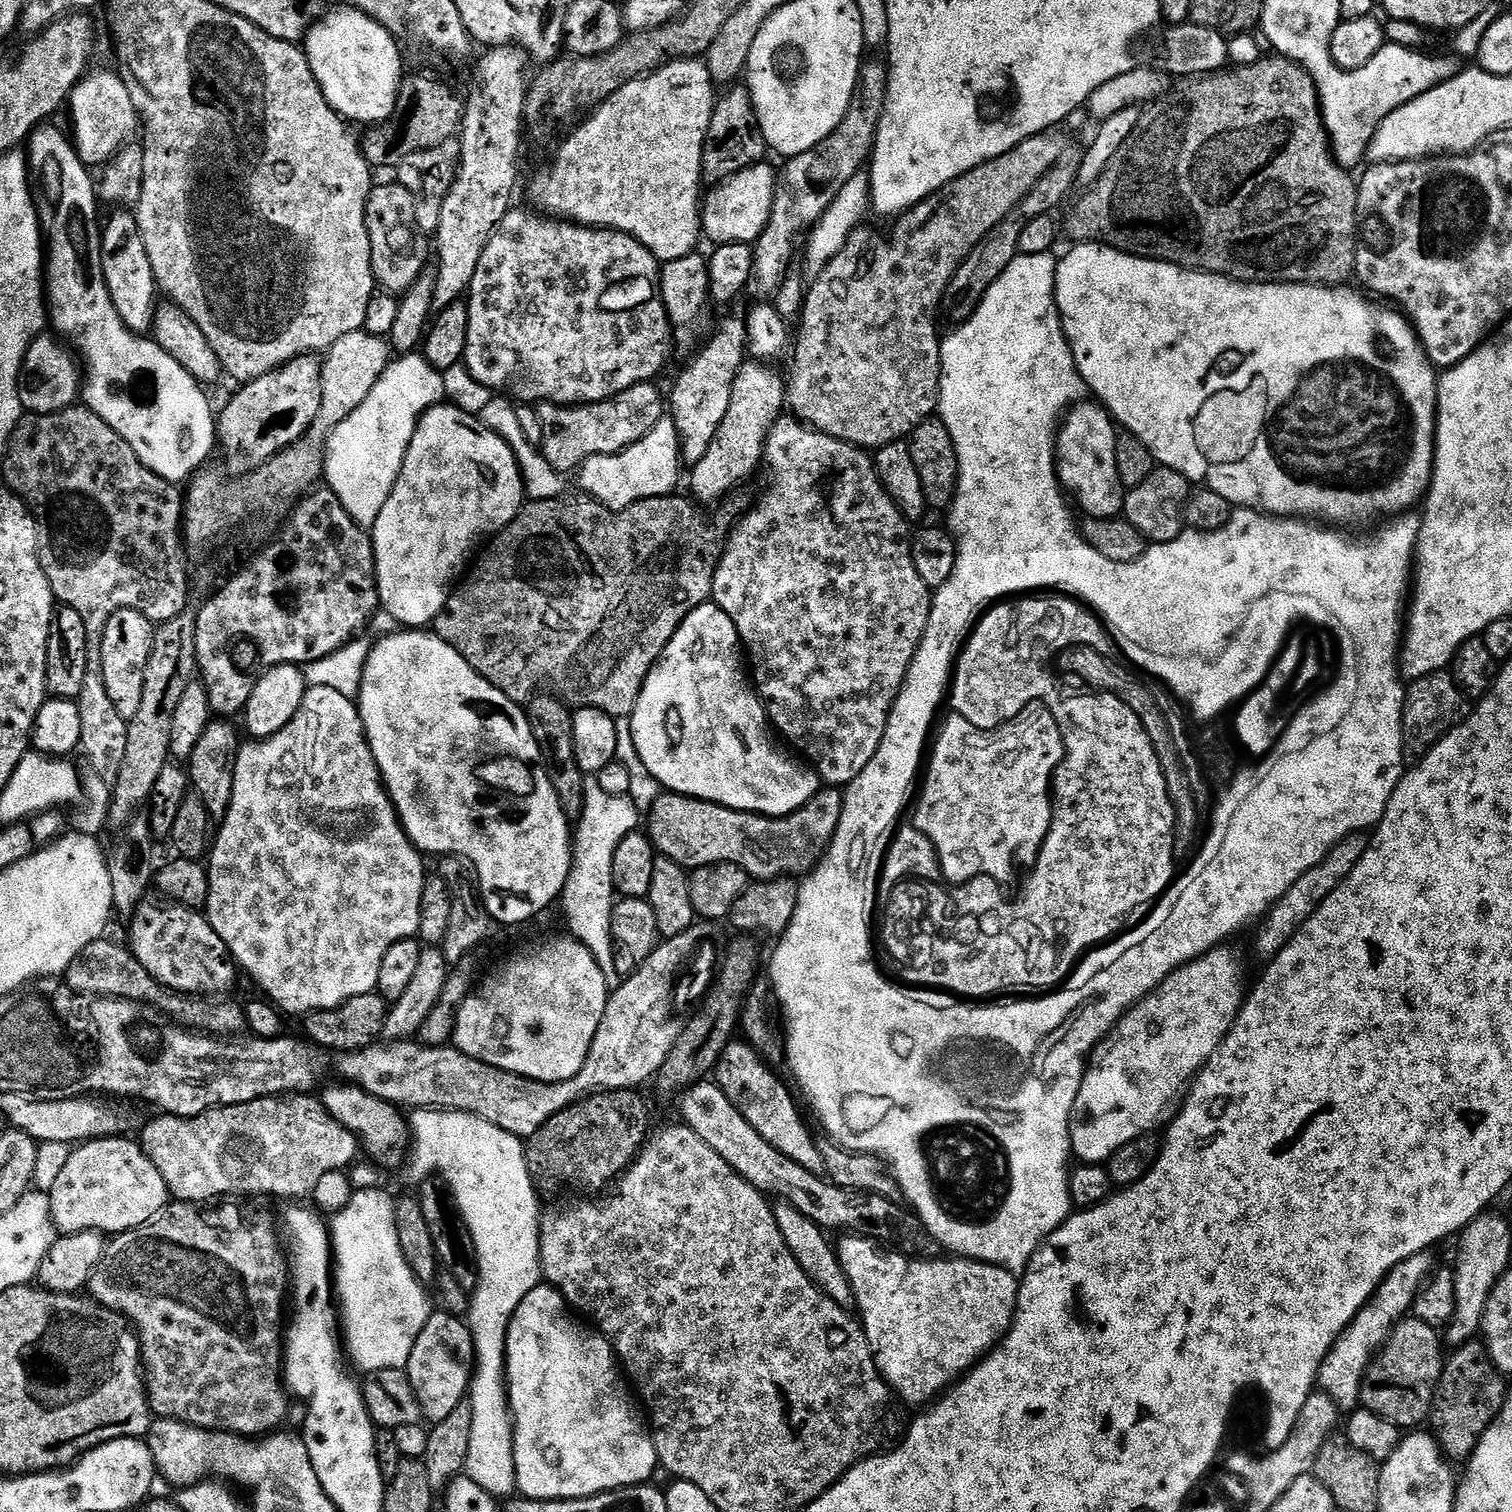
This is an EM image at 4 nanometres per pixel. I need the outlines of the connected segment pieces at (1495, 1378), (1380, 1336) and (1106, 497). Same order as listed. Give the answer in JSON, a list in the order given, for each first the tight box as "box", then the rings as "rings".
[{"box":[1426,1342,1505,1458],"rings":[[[1469,1342],[1457,1347],[1453,1351],[1456,1353],[1445,1359],[1432,1394],[1432,1408],[1426,1424],[1427,1427],[1432,1427],[1431,1435],[1442,1449],[1443,1455],[1448,1458],[1466,1458],[1471,1455],[1476,1441],[1495,1419],[1495,1413],[1504,1399],[1505,1377],[1490,1363],[1485,1349],[1477,1344]]]},{"box":[1324,1252,1432,1409],"rings":[[[1419,1252],[1416,1256],[1406,1258],[1398,1266],[1394,1266],[1386,1279],[1381,1282],[1372,1299],[1352,1319],[1352,1323],[1341,1334],[1340,1339],[1332,1345],[1332,1351],[1324,1362],[1330,1362],[1330,1358],[1334,1358],[1334,1392],[1331,1392],[1328,1397],[1337,1409],[1341,1408],[1342,1402],[1360,1404],[1360,1383],[1364,1378],[1364,1373],[1367,1372],[1373,1356],[1383,1347],[1391,1331],[1386,1324],[1394,1322],[1394,1318],[1401,1321],[1409,1315],[1413,1301],[1429,1279],[1428,1271],[1432,1268],[1430,1257],[1428,1252]]]},{"box":[1054,403,1122,520],"rings":[[[1077,403],[1063,417],[1064,424],[1062,420],[1054,437],[1056,475],[1061,489],[1067,490],[1070,496],[1072,491],[1072,496],[1080,503],[1085,517],[1111,520],[1119,517],[1122,512],[1122,485],[1116,474],[1115,447],[1118,443],[1118,428],[1099,403],[1084,403]]]}]

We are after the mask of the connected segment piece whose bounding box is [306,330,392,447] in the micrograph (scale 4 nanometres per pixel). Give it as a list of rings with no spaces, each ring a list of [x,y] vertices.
[[[361,330],[338,338],[338,342],[326,350],[321,361],[322,401],[314,422],[308,428],[306,438],[312,444],[323,447],[329,432],[362,404],[391,360],[391,345],[379,335]]]

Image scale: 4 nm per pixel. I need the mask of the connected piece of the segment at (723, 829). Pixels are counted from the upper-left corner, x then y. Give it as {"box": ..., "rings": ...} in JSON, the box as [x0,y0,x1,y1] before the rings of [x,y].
{"box":[646,787,844,881],"rings":[[[821,787],[798,810],[785,816],[760,816],[665,791],[646,813],[646,835],[663,859],[673,860],[686,870],[711,864],[733,864],[753,881],[776,880],[779,876],[803,877],[819,864],[831,842],[844,808],[841,789]]]}

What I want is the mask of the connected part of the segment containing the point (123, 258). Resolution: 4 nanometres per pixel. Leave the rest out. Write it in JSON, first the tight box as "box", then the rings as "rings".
{"box":[98,208,158,332],"rings":[[[118,208],[111,212],[114,213],[109,216],[98,245],[103,278],[112,304],[124,324],[135,332],[146,332],[151,329],[154,314],[152,300],[158,294],[156,280],[145,254],[145,246],[142,245],[135,215],[126,208]]]}

